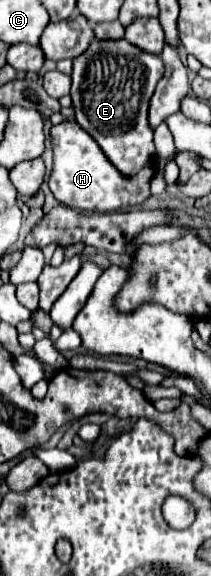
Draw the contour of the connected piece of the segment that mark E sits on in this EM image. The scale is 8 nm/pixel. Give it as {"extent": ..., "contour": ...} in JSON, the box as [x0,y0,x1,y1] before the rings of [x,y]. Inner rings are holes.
{"extent":[72,38,162,178],"contour":[[[94,38],[84,54],[74,60],[72,72],[72,104],[76,122],[98,142],[106,158],[126,178],[132,178],[156,158],[152,130],[148,124],[148,104],[158,84],[158,74],[152,62],[162,62],[160,56],[146,54],[130,42],[104,42]]]}

